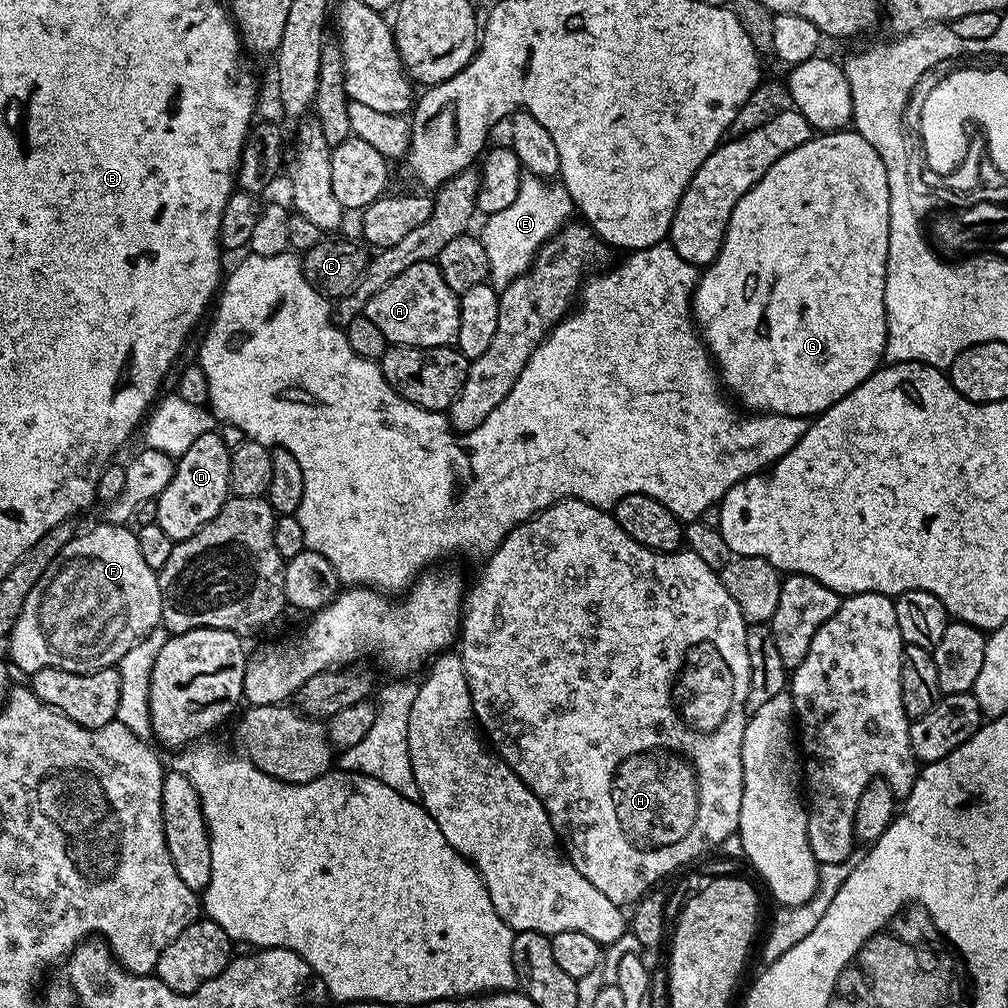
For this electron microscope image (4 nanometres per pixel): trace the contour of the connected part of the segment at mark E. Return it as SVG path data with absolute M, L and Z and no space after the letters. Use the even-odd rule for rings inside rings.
M530 173L521 175L518 195L505 209L488 216L478 239L486 250L489 267L489 283L501 292L516 277L527 272L536 251L571 219L575 205L569 192L558 182L547 182L541 176Z

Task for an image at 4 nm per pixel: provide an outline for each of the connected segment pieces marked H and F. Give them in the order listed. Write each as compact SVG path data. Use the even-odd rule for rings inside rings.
M653 750L650 752L639 752L630 758L626 758L616 767L616 775L612 777L612 793L614 794L614 810L618 814L618 822L622 830L631 838L634 844L640 848L661 848L663 844L678 842L694 826L694 818L700 814L700 788L696 785L696 771L685 757L667 750Z
M101 522L101 524L94 525L89 532L81 531L73 540L66 542L66 546L62 546L62 554L58 554L58 558L54 558L54 562L50 562L50 566L42 574L42 578L38 578L34 590L30 590L30 595L26 598L26 606L22 606L22 614L18 614L18 622L14 622L12 633L8 635L6 647L8 647L9 654L7 653L7 655L10 657L11 663L15 667L17 664L25 674L31 674L43 668L61 668L71 672L96 672L99 668L119 665L126 650L130 650L139 640L143 640L149 632L161 627L161 624L160 578L157 569L146 566L146 561L142 558L141 551L138 550L138 538L135 531L123 524Z

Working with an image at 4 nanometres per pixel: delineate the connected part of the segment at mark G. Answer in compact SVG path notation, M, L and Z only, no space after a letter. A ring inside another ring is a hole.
M855 130L826 132L813 135L812 139L808 140L802 146L790 150L790 154L782 154L782 158L778 158L778 162L774 162L774 166L770 166L770 170L766 170L766 174L762 179L760 179L749 192L742 194L742 198L738 198L738 206L734 206L734 214L730 214L730 222L728 223L728 229L724 235L724 241L720 247L720 252L714 258L714 262L707 265L707 267L699 273L696 281L696 288L692 292L692 318L696 322L700 339L704 341L708 354L712 357L715 363L723 387L727 389L733 397L736 395L737 398L735 397L735 399L739 401L747 411L753 414L815 418L830 406L834 406L834 402L846 398L846 394L850 394L850 390L854 390L859 384L866 382L866 378L873 376L876 373L877 368L881 367L882 361L884 360L886 338L888 337L888 319L886 318L886 262L888 261L889 246L890 182L886 182L886 166L882 166L882 158L878 154L878 150L874 150L874 146L870 146L870 142L866 142L866 138L862 138Z

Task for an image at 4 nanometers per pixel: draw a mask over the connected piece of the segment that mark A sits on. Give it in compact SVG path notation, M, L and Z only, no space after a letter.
M427 260L402 270L394 282L382 286L366 302L362 313L387 338L389 345L409 344L415 348L447 348L455 345L458 338L460 298L458 293L446 286L439 263Z

